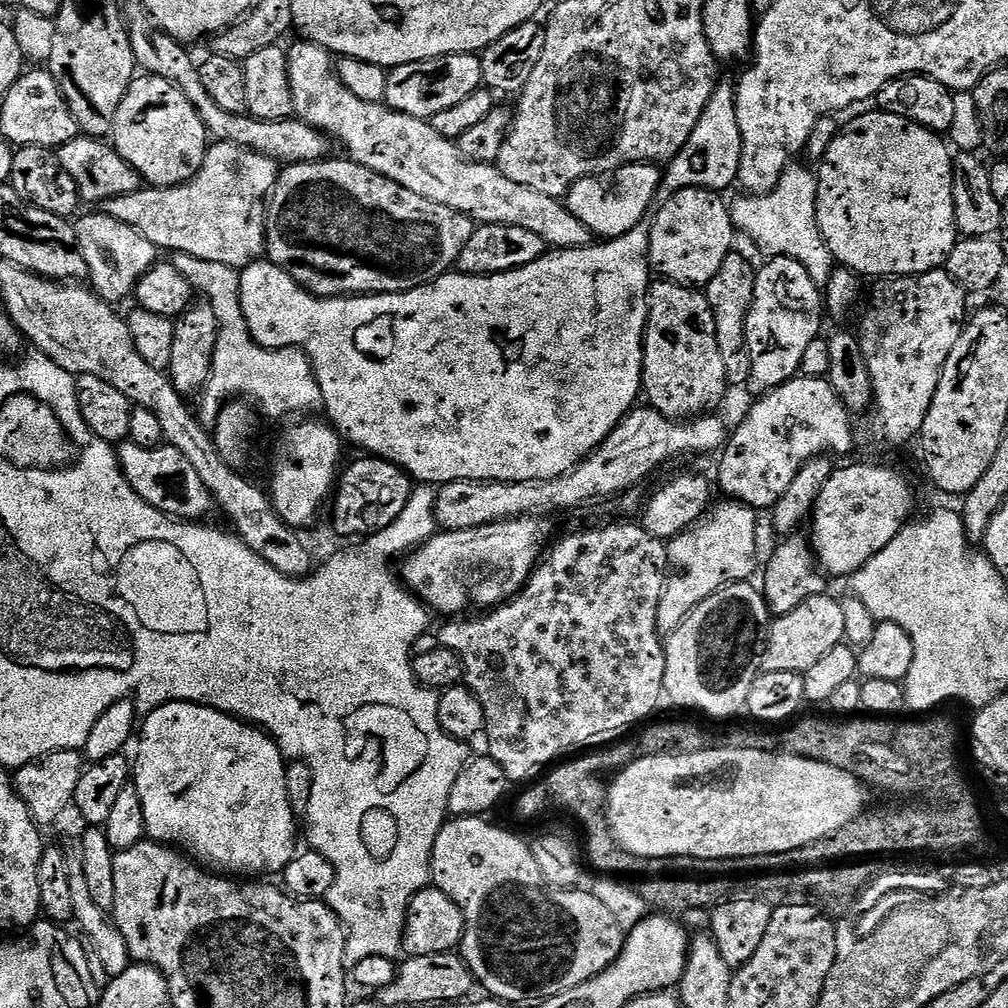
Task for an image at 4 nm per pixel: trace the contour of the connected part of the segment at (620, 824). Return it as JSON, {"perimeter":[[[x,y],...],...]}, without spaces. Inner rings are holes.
{"perimeter":[[[759,746],[715,748],[714,750],[702,750],[698,754],[682,754],[681,756],[640,756],[629,768],[622,768],[615,773],[615,776],[617,775],[616,781],[614,781],[614,776],[606,792],[608,824],[612,827],[609,828],[610,834],[624,851],[634,858],[647,861],[669,860],[672,856],[689,856],[690,858],[706,858],[707,860],[746,858],[747,856],[777,856],[790,850],[808,848],[811,844],[817,844],[820,840],[827,840],[828,837],[843,832],[846,828],[853,827],[859,821],[856,819],[863,814],[864,807],[868,804],[869,789],[864,781],[859,780],[854,773],[842,770],[838,766],[830,766],[821,760],[811,760],[805,756],[797,756],[783,750],[765,750]]]}

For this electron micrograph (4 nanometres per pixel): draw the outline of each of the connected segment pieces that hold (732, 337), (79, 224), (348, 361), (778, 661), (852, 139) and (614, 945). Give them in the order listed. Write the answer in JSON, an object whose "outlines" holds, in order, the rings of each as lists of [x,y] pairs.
{"outlines":[[[[739,250],[728,253],[722,262],[718,274],[706,286],[706,295],[716,323],[716,337],[718,338],[718,350],[722,350],[722,362],[726,366],[726,378],[729,385],[747,385],[752,379],[752,363],[748,353],[746,338],[746,324],[748,311],[754,298],[754,286],[756,285],[757,269],[743,256]]],[[[98,212],[98,214],[82,216],[74,224],[76,243],[87,262],[91,287],[104,301],[113,306],[117,305],[135,291],[136,284],[141,277],[157,263],[157,246],[141,232],[124,223],[119,223],[105,213]]],[[[637,230],[628,232],[625,236],[605,239],[603,242],[593,242],[586,248],[561,248],[545,252],[538,262],[530,262],[521,268],[515,268],[502,274],[493,276],[466,276],[459,270],[449,271],[428,284],[418,286],[409,292],[383,292],[380,296],[326,296],[318,297],[301,288],[299,282],[290,278],[286,270],[273,264],[267,258],[255,260],[246,265],[240,272],[240,301],[242,302],[242,314],[246,318],[248,333],[258,341],[263,348],[290,348],[297,347],[303,350],[312,361],[312,372],[320,383],[323,407],[328,408],[327,419],[331,421],[337,432],[341,433],[345,441],[353,440],[360,448],[369,448],[371,455],[376,458],[389,460],[391,464],[400,465],[403,471],[412,477],[413,481],[423,482],[428,486],[449,484],[455,480],[487,480],[489,482],[503,482],[506,484],[525,484],[535,480],[556,480],[560,475],[572,471],[582,460],[592,455],[593,451],[600,447],[601,443],[608,439],[608,433],[616,429],[617,424],[625,419],[626,410],[633,407],[632,400],[641,399],[642,396],[642,353],[644,351],[644,332],[648,329],[648,293],[650,291],[650,265],[648,263],[648,234],[647,231]]],[[[824,593],[808,598],[802,606],[788,615],[777,617],[767,633],[765,650],[761,655],[761,671],[766,673],[804,673],[845,641],[846,620],[839,599]]],[[[873,110],[849,124],[843,125],[839,136],[826,150],[823,160],[818,164],[818,194],[816,195],[816,217],[822,238],[826,246],[830,246],[833,261],[839,267],[848,268],[861,278],[867,276],[880,276],[876,278],[895,278],[898,276],[917,276],[923,272],[935,272],[947,261],[948,255],[952,253],[952,247],[956,245],[958,233],[956,230],[956,219],[954,218],[954,190],[952,189],[952,178],[954,175],[954,156],[948,153],[949,145],[943,144],[937,133],[926,130],[906,118],[898,118],[889,112]]],[[[462,816],[452,818],[445,823],[440,829],[438,838],[434,842],[434,850],[432,851],[432,874],[431,883],[438,890],[442,890],[442,894],[449,896],[454,903],[459,904],[464,910],[464,936],[458,945],[459,955],[463,956],[468,969],[472,972],[475,983],[485,988],[489,997],[503,1000],[505,1005],[512,1004],[528,1004],[539,1002],[541,1000],[549,1000],[552,996],[562,994],[566,990],[570,990],[574,986],[578,986],[587,980],[593,980],[599,972],[604,972],[611,964],[620,957],[620,951],[624,949],[626,939],[625,933],[620,928],[618,922],[615,921],[614,915],[592,895],[588,890],[577,890],[574,888],[557,888],[550,890],[549,884],[543,880],[540,875],[540,868],[537,866],[536,859],[532,853],[532,845],[526,839],[515,836],[512,832],[507,832],[504,828],[495,828],[492,824],[487,824],[487,819],[479,816]]]]}

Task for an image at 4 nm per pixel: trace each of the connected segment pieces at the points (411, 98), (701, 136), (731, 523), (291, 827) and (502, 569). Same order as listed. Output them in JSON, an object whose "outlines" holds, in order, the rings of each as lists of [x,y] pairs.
{"outlines":[[[[459,52],[453,56],[439,56],[433,60],[410,62],[388,72],[386,94],[383,103],[395,112],[404,112],[419,120],[431,121],[432,117],[458,106],[458,102],[470,98],[484,84],[480,56],[471,52]]],[[[717,83],[716,90],[706,110],[702,110],[702,118],[698,118],[698,126],[694,126],[686,146],[682,146],[673,160],[667,161],[660,179],[660,189],[656,191],[655,203],[665,204],[674,194],[687,188],[708,188],[712,192],[720,192],[731,184],[735,185],[740,174],[743,153],[742,130],[738,126],[736,113],[736,84]]],[[[739,502],[724,503],[728,504],[717,503],[711,509],[712,520],[697,522],[680,536],[667,541],[670,571],[658,602],[658,630],[661,637],[666,638],[678,630],[685,618],[719,588],[753,579],[752,571],[756,568],[757,509]]],[[[170,702],[151,709],[145,716],[148,717],[145,720],[143,717],[142,727],[138,732],[140,745],[136,748],[136,760],[134,756],[134,787],[142,802],[144,831],[147,839],[157,844],[179,846],[189,857],[195,858],[201,865],[211,866],[213,869],[223,870],[225,873],[235,874],[240,878],[260,878],[263,877],[260,876],[263,872],[283,873],[284,867],[292,861],[292,857],[298,851],[298,845],[296,845],[296,820],[298,820],[298,816],[292,811],[290,794],[286,790],[286,770],[288,769],[286,757],[280,751],[275,740],[263,728],[235,716],[230,716],[226,712],[219,712],[217,708],[208,708],[204,704]]],[[[533,514],[474,526],[470,530],[443,531],[421,544],[403,561],[403,583],[433,613],[448,616],[444,618],[463,617],[472,607],[484,608],[480,610],[498,608],[528,585],[528,579],[541,563],[542,553],[553,539],[552,524],[548,520],[551,519]]]]}

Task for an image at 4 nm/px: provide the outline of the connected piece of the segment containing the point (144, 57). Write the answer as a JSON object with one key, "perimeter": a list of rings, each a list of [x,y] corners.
{"perimeter":[[[136,2],[136,4],[126,8],[126,23],[137,65],[147,75],[166,78],[173,86],[180,88],[182,94],[186,94],[186,98],[202,118],[204,128],[213,141],[221,144],[237,144],[246,150],[254,150],[284,166],[313,164],[315,160],[325,159],[329,155],[329,137],[316,128],[310,127],[304,120],[299,118],[259,120],[251,114],[239,116],[238,114],[230,114],[230,110],[222,110],[222,106],[218,106],[218,102],[214,102],[214,98],[210,98],[210,94],[206,94],[206,86],[202,86],[197,61],[192,61],[192,56],[188,53],[191,51],[174,38],[167,36],[152,21],[152,16],[144,9],[143,3]]]}

